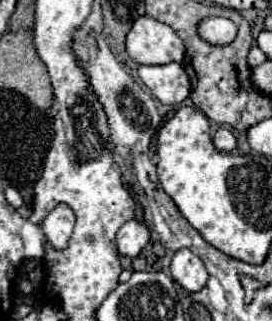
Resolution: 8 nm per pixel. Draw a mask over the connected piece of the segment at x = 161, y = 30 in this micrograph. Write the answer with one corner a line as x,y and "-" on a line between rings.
140,16
126,34
126,52
138,64
160,66
168,62
182,62
184,44
168,24
150,16

